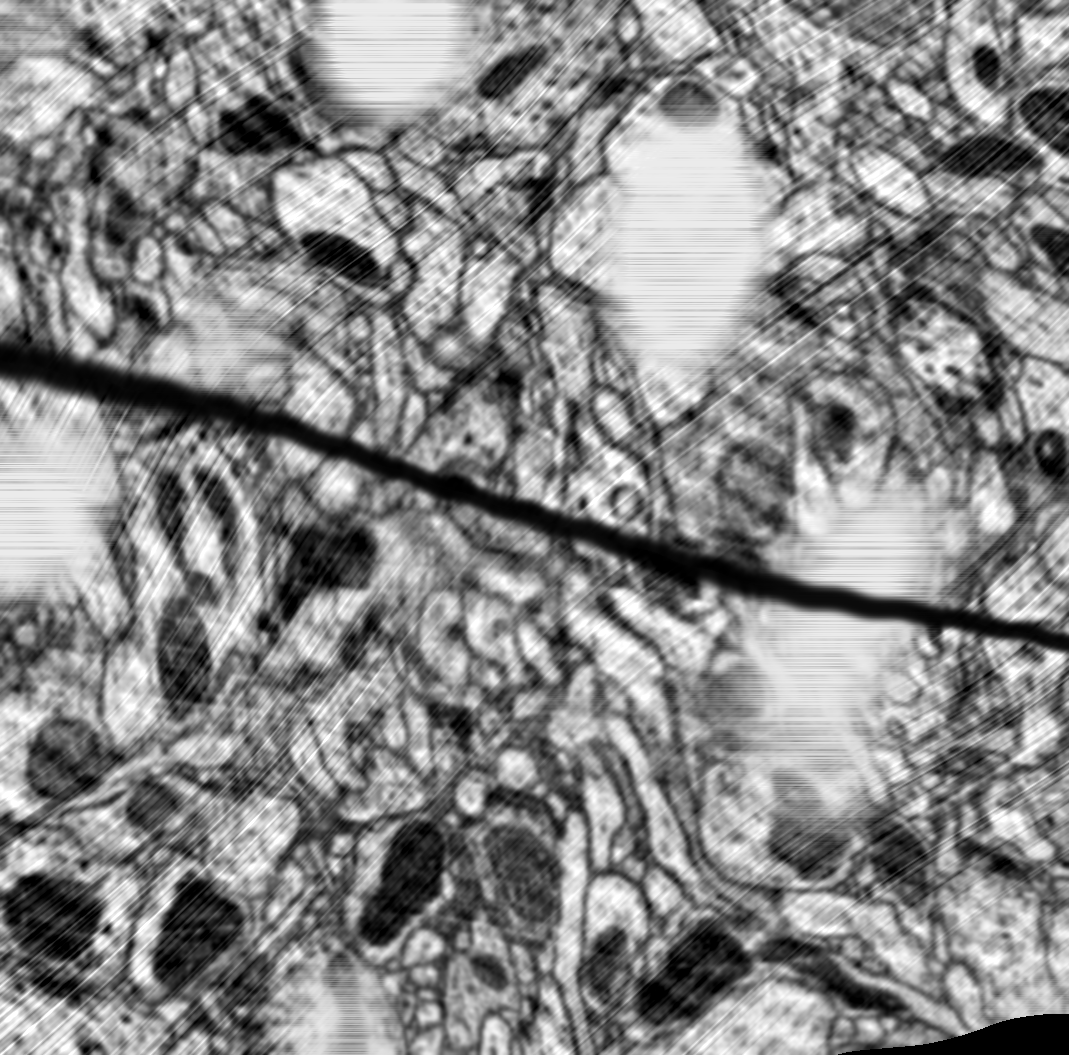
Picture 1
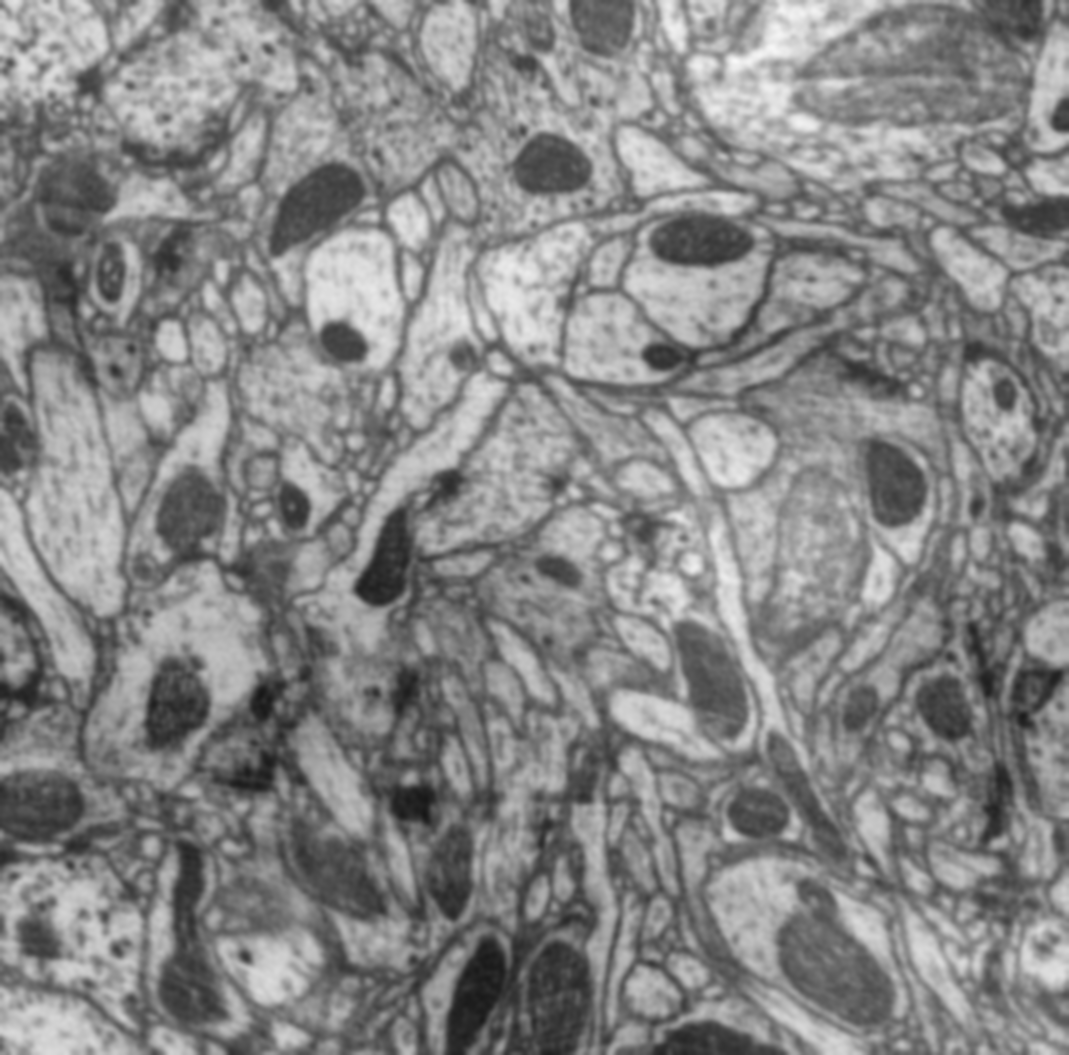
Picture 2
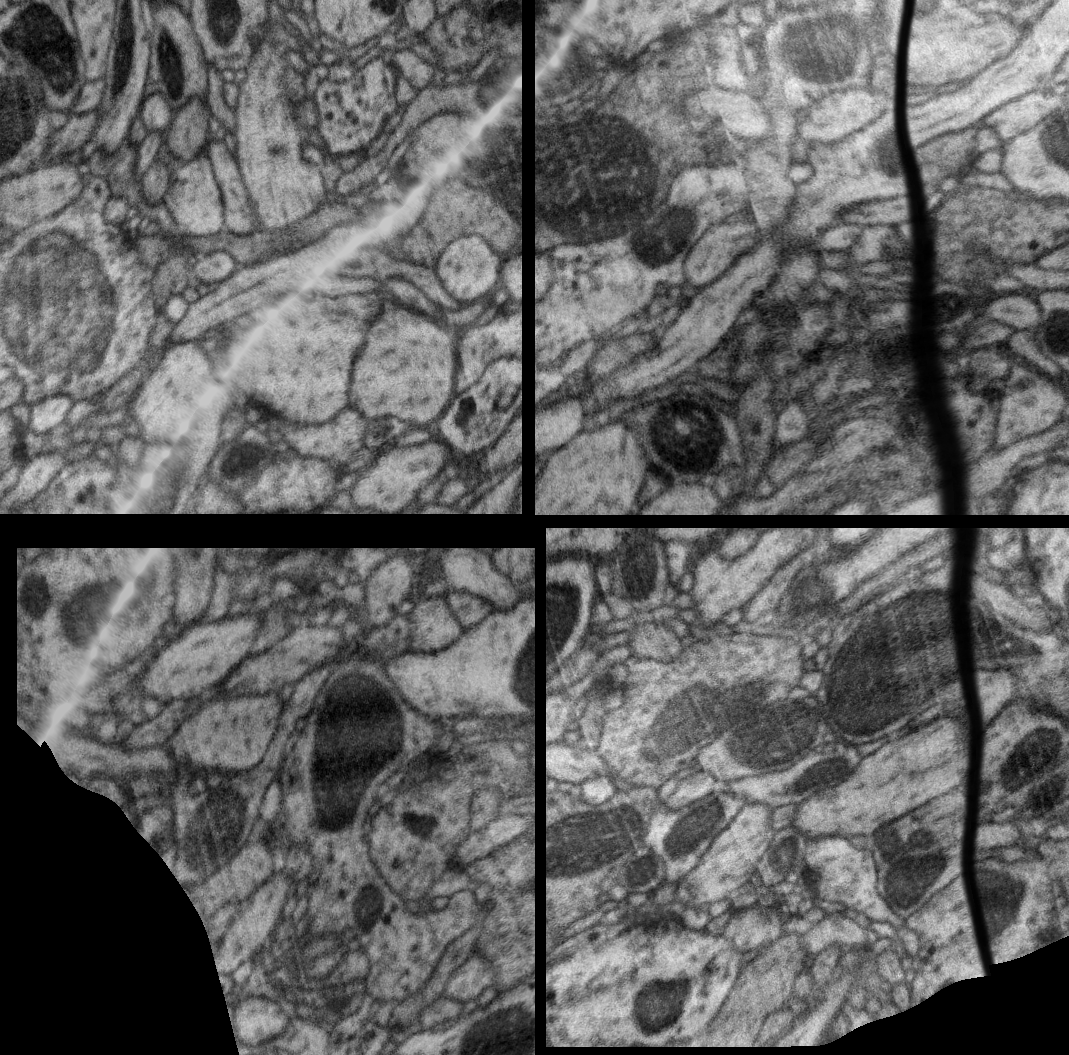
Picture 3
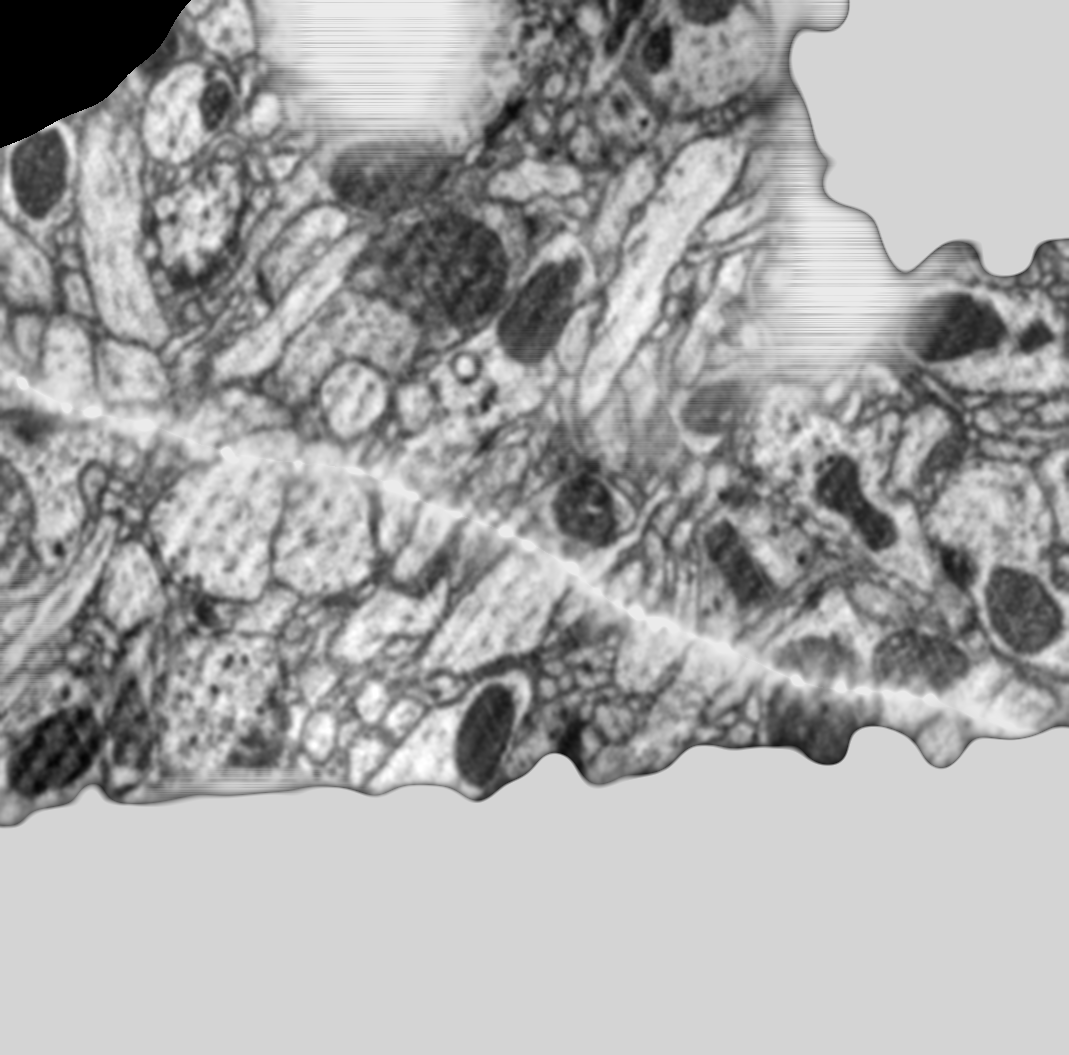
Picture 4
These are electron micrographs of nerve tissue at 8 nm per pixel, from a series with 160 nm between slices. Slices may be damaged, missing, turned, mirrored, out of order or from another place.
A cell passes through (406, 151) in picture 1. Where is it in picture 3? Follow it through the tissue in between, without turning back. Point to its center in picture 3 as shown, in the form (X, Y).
(386, 587)

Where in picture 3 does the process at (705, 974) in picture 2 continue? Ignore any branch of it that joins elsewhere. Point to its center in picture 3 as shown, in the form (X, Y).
(1017, 115)

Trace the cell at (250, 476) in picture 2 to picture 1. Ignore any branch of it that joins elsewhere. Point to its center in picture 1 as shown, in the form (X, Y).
(266, 378)

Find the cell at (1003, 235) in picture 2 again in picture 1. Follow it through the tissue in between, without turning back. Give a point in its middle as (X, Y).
(953, 194)

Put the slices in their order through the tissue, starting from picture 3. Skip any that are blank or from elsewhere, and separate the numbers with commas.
3, 4, 1, 2

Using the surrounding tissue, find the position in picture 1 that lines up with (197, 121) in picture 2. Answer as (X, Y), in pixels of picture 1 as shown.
(133, 15)

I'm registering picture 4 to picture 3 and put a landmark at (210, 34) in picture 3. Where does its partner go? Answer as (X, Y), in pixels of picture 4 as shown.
(27, 199)

